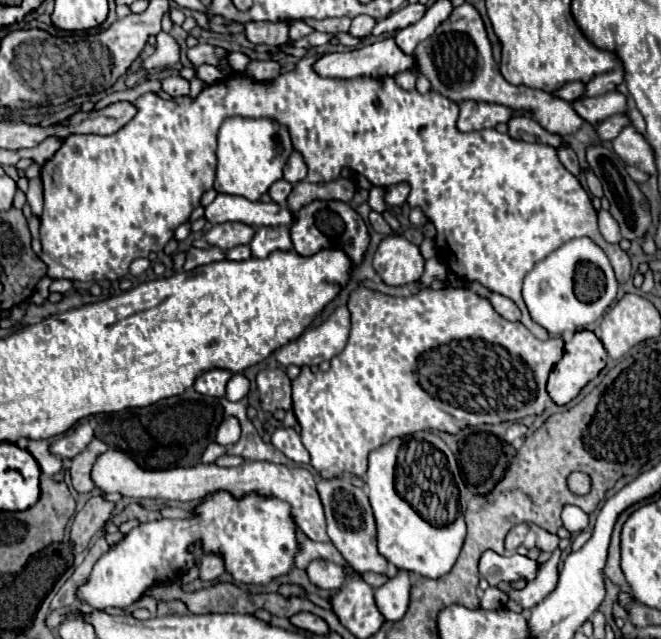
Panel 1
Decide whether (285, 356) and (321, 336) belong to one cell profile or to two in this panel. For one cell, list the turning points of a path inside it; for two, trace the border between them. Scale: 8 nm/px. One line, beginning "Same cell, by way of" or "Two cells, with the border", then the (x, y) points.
Same cell, by way of (294, 358)

